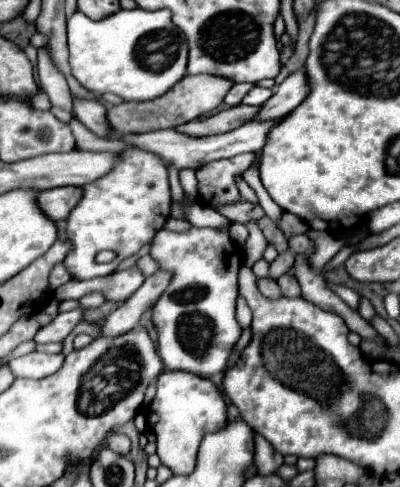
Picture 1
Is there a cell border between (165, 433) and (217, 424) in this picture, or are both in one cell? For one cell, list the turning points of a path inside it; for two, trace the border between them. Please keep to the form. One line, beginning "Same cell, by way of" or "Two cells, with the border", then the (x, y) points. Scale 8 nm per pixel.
Same cell, by way of (204, 404)

